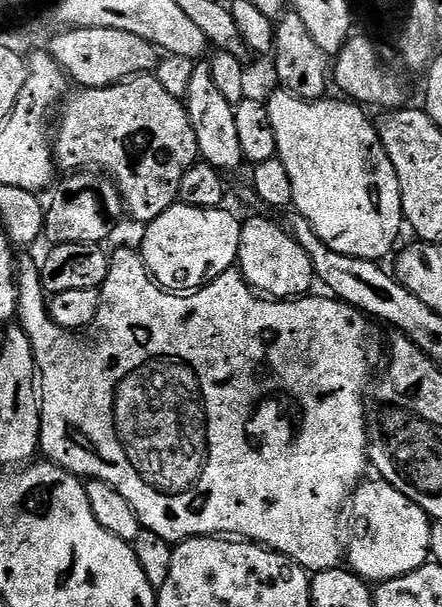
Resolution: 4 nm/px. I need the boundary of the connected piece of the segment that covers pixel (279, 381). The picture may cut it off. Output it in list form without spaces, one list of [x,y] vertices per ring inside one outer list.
[[[119,249],[116,253],[112,252],[109,257],[107,267],[107,278],[103,288],[99,290],[99,306],[97,315],[93,323],[88,325],[85,332],[74,329],[63,329],[55,324],[51,314],[47,311],[45,304],[45,294],[43,286],[37,280],[36,262],[31,262],[29,258],[20,256],[17,261],[17,284],[19,286],[19,307],[17,310],[18,324],[26,331],[27,337],[33,347],[35,356],[35,367],[37,370],[37,385],[41,390],[41,400],[39,403],[39,447],[42,456],[53,465],[59,465],[62,469],[68,469],[80,479],[90,479],[92,481],[104,481],[109,483],[118,493],[127,500],[129,507],[139,516],[139,523],[142,528],[153,531],[161,535],[161,539],[178,543],[187,541],[190,537],[213,537],[216,535],[234,535],[244,541],[253,541],[257,545],[272,549],[274,553],[284,553],[289,559],[293,559],[308,571],[322,571],[324,569],[338,569],[345,557],[345,541],[339,538],[339,516],[344,516],[345,502],[352,496],[354,490],[358,489],[364,480],[363,472],[369,469],[369,458],[367,455],[367,422],[365,420],[365,390],[367,385],[367,324],[368,318],[360,310],[346,305],[344,301],[338,300],[330,295],[315,297],[316,295],[304,295],[294,299],[268,299],[260,295],[256,290],[247,284],[242,273],[238,268],[232,267],[198,291],[192,291],[186,295],[178,293],[168,293],[159,288],[151,279],[151,273],[147,270],[147,264],[143,262],[142,252],[131,249]]]

